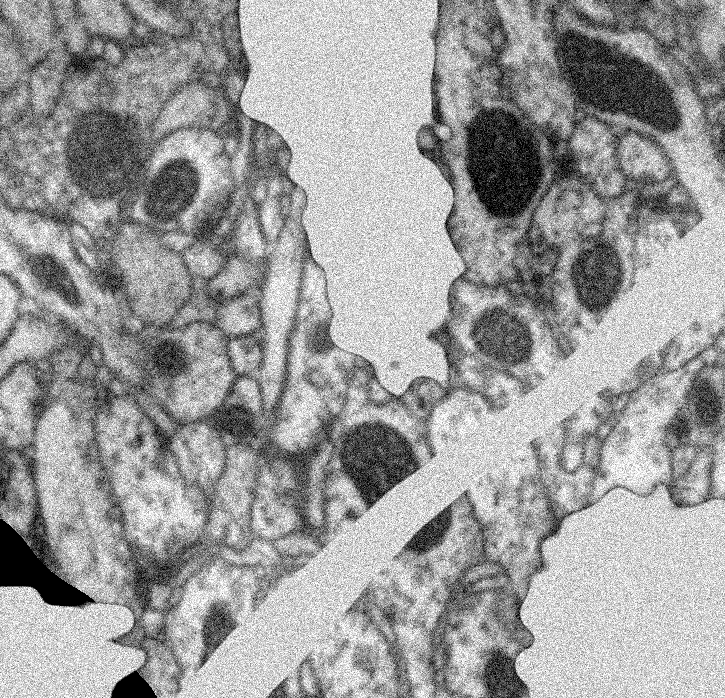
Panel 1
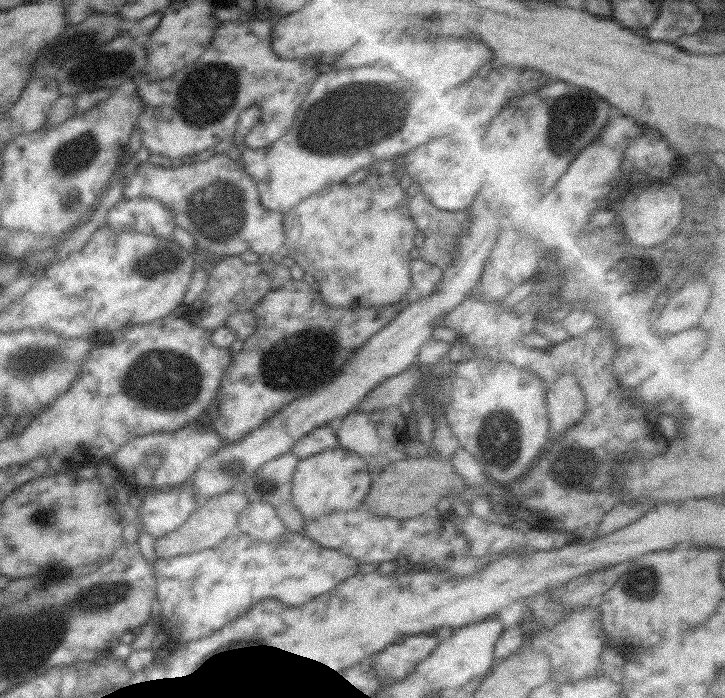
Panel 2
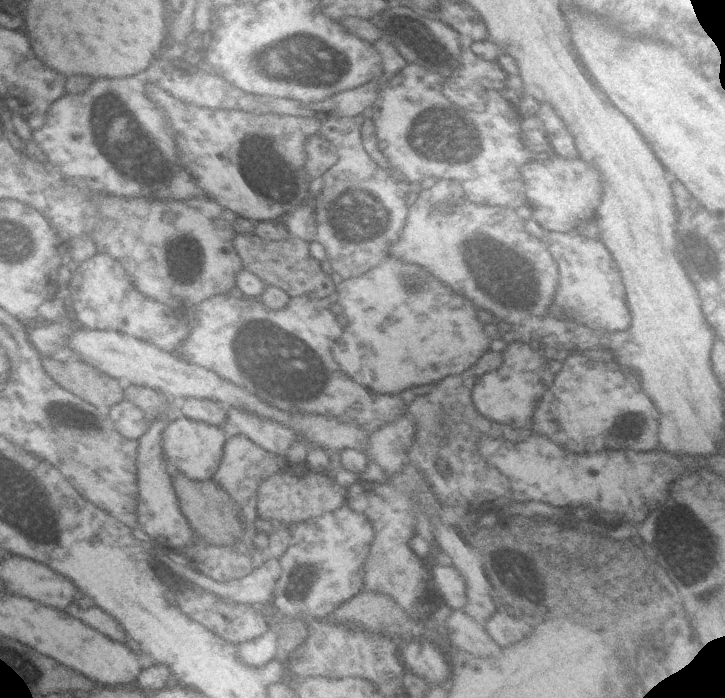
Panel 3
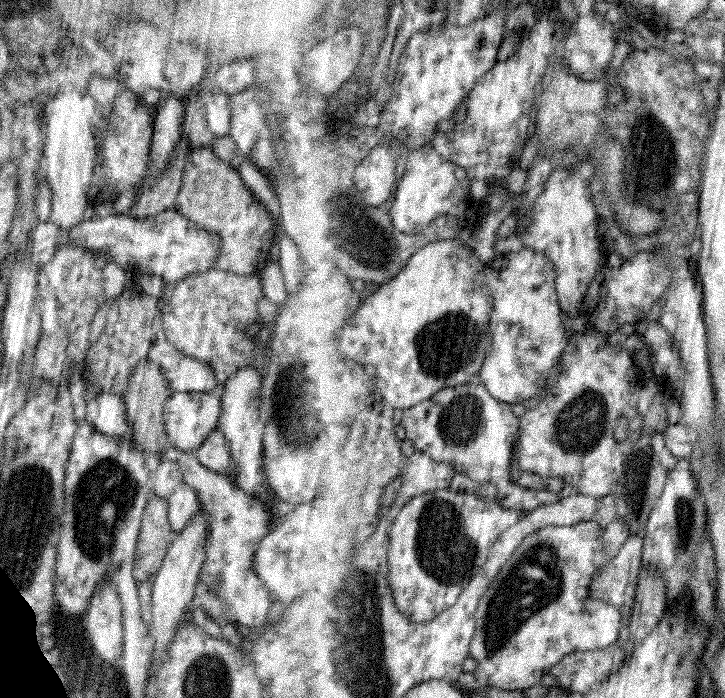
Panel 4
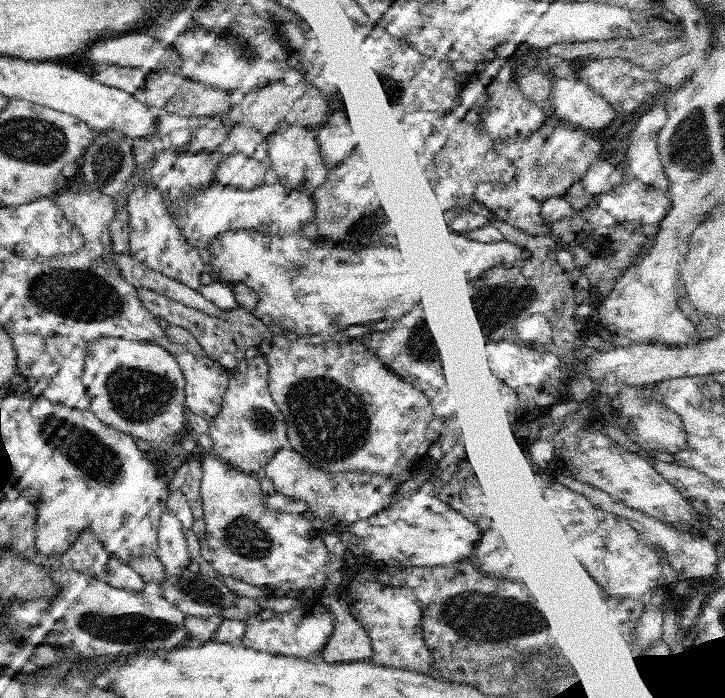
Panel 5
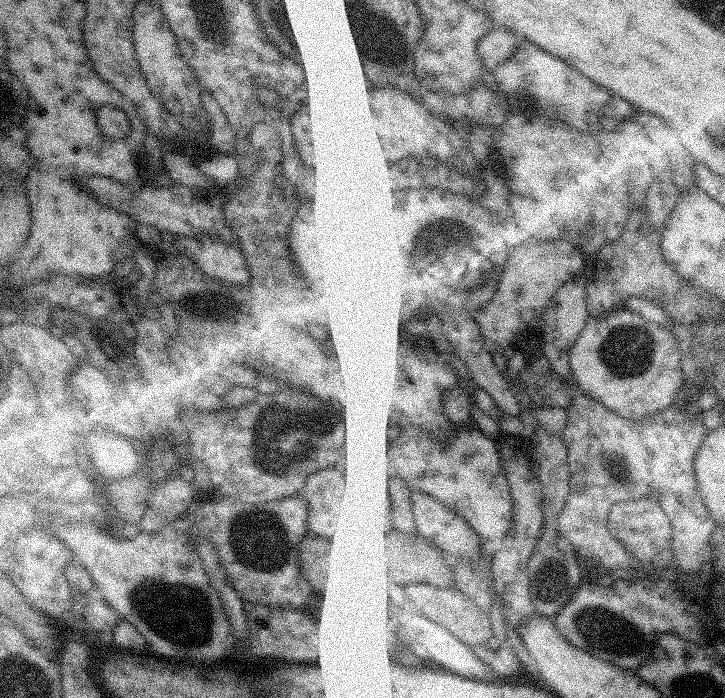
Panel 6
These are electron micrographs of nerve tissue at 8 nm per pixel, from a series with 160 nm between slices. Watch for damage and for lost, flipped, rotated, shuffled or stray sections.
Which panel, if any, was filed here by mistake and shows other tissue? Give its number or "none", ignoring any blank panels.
none

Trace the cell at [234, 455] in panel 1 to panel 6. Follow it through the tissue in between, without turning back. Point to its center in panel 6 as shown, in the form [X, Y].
[450, 608]

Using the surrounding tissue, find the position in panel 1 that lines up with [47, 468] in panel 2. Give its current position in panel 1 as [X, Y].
[394, 641]

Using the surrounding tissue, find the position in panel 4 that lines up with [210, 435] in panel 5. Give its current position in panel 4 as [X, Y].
[486, 472]

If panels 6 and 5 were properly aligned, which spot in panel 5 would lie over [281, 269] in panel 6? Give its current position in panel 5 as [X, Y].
[404, 388]

